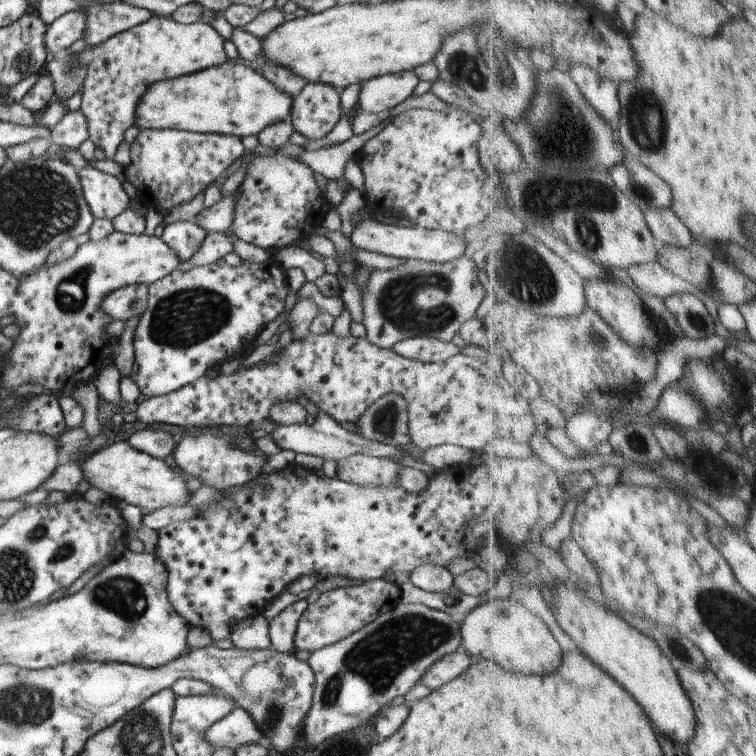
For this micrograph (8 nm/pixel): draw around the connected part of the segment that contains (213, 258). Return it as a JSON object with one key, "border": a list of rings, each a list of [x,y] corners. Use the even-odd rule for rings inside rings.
{"border":[[[208,233],[199,251],[187,262],[180,264],[181,271],[190,270],[196,266],[204,266],[221,260],[234,250],[230,238],[222,233]]]}

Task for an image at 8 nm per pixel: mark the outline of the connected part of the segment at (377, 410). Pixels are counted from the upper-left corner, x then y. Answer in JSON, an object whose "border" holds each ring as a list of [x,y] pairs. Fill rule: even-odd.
{"border":[[[396,393],[381,396],[355,422],[357,436],[404,448],[409,437],[409,412],[406,399]]]}

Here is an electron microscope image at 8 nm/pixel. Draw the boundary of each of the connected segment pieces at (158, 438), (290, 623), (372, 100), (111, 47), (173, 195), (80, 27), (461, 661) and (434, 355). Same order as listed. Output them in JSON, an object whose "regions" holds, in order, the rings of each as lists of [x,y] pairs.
{"regions":[[[[156,428],[138,430],[127,441],[133,449],[159,459],[166,458],[175,448],[172,434]]],[[[305,599],[296,600],[269,621],[272,648],[283,653],[292,653],[297,624],[307,605],[308,602]]],[[[414,70],[388,73],[361,84],[358,104],[364,112],[391,113],[395,106],[404,102],[420,80]]],[[[154,15],[150,20],[119,32],[92,48],[81,90],[81,109],[84,116],[87,116],[89,138],[96,147],[104,151],[105,158],[115,160],[118,145],[123,140],[123,132],[135,124],[135,106],[144,91],[150,88],[151,84],[159,83],[165,78],[176,79],[211,66],[223,65],[228,59],[224,52],[223,40],[224,38],[204,20],[182,24],[171,17]]],[[[144,129],[131,144],[131,161],[124,167],[125,178],[134,184],[137,201],[166,216],[172,208],[190,202],[220,178],[244,152],[241,137],[195,133],[178,129]]],[[[75,10],[60,16],[48,27],[45,36],[47,52],[60,56],[66,49],[83,38],[87,28],[87,14],[81,10]]],[[[464,650],[448,653],[425,672],[422,682],[431,689],[440,688],[460,676],[473,661],[475,659]]],[[[415,336],[398,341],[392,348],[404,358],[421,363],[437,363],[456,356],[463,350],[451,341]]]]}

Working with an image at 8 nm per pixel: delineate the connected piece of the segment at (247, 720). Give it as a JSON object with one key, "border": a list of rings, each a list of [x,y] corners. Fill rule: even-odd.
{"border":[[[236,706],[230,714],[207,729],[204,738],[216,749],[228,747],[235,751],[242,745],[259,744],[263,734],[252,716],[242,707]]]}

